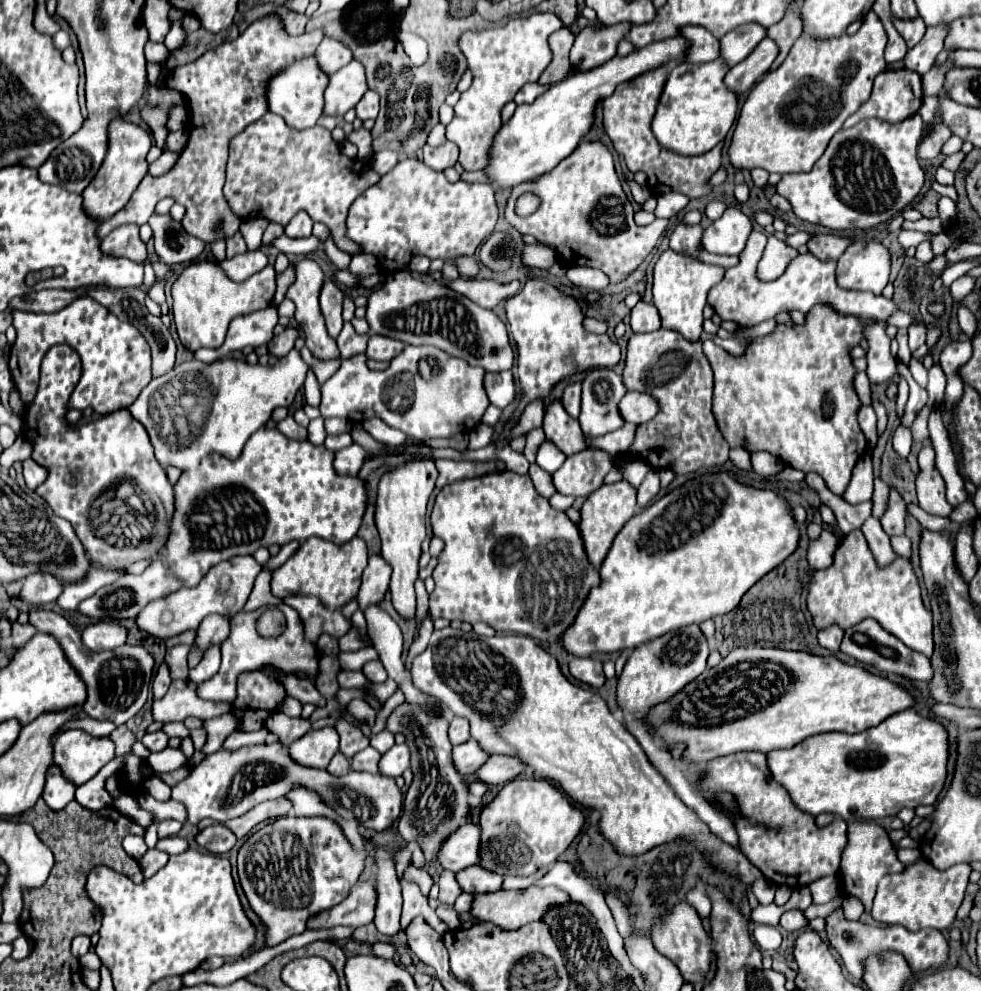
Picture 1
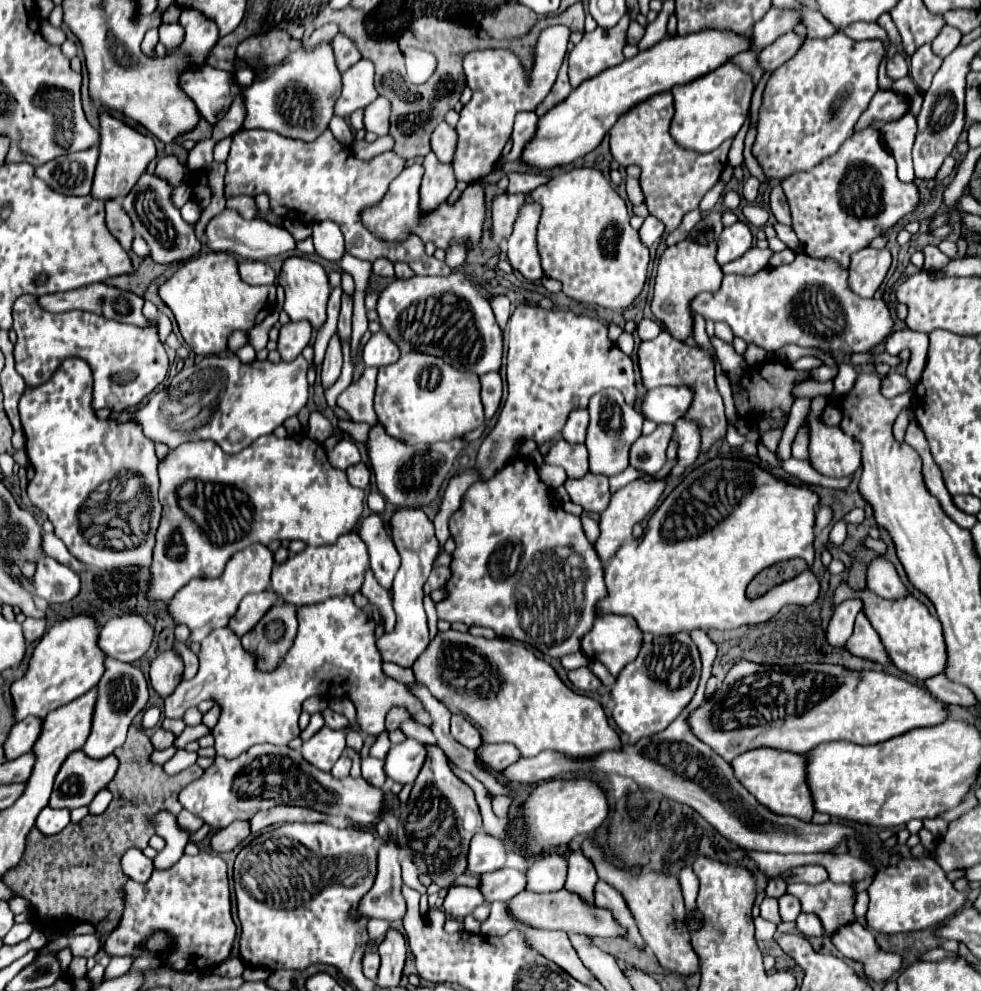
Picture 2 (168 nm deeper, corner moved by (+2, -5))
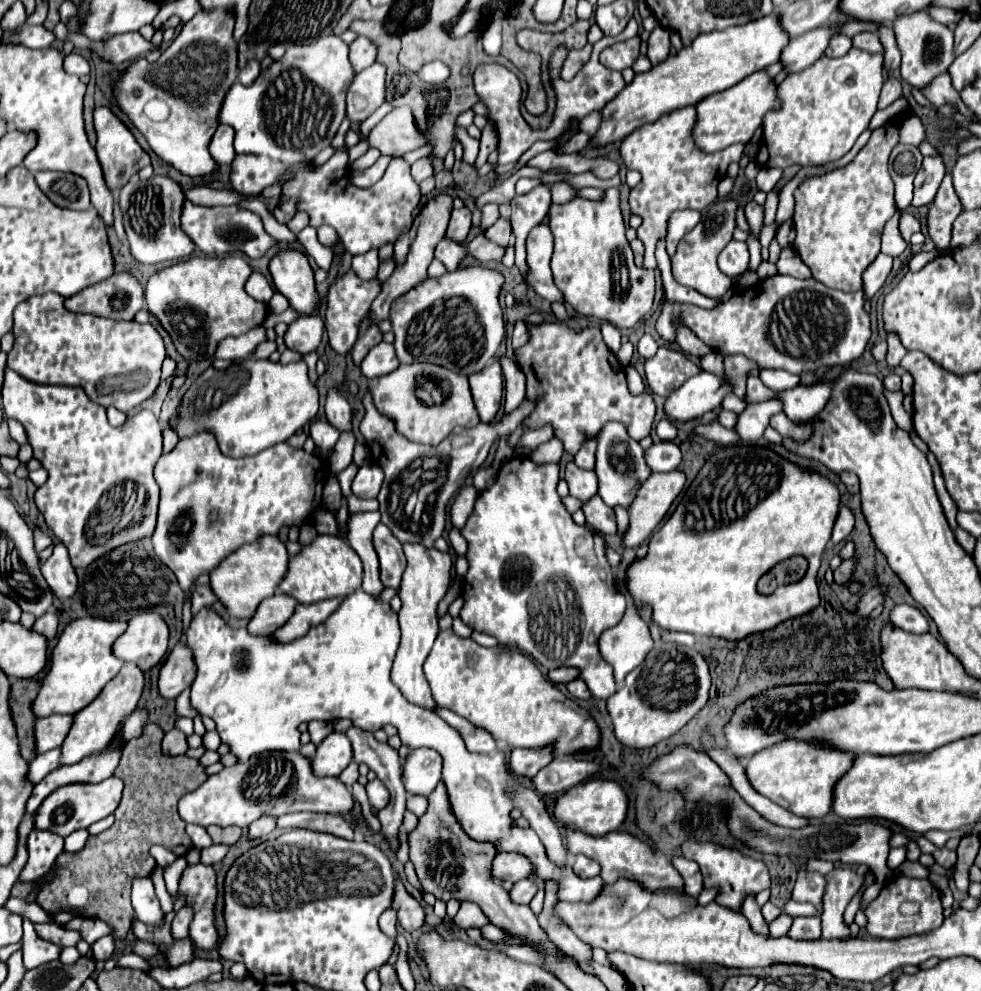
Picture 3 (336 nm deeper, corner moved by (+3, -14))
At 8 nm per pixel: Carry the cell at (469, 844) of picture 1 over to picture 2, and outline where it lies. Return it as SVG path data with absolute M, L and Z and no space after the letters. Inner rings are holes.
M477 832L471 838L467 854L467 872L485 874L505 866L505 846L499 838L493 838L485 832Z

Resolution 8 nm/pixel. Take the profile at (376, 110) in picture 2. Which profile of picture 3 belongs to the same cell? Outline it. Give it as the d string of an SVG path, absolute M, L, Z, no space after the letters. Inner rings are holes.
M396 107L370 131L368 143L382 155L396 159L430 143L430 139L416 127L416 119L408 107Z

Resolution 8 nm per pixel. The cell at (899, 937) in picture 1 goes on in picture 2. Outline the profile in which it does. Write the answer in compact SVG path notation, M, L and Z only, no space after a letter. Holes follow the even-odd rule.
M823 882L817 886L809 884L789 884L787 892L799 898L801 910L817 914L823 922L825 934L831 938L841 926L851 924L855 920L853 916L853 902L855 902L855 890L847 884L833 884Z

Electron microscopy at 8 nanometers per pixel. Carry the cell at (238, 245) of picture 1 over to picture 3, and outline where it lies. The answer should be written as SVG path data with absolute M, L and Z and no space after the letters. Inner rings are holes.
M184 201L182 205L182 215L180 215L180 225L186 235L196 243L200 251L206 255L224 255L224 253L236 253L242 251L248 257L260 257L264 255L270 247L274 247L274 239L264 231L262 221L256 213L248 209L238 209L238 207L204 207L196 205L192 201Z

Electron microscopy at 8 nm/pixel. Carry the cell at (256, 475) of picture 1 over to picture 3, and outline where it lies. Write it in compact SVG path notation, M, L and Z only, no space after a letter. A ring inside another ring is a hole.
M204 431L180 439L170 453L164 453L154 467L154 477L160 485L158 523L152 535L154 551L158 559L174 571L180 587L186 591L202 571L216 569L240 545L252 543L264 533L278 533L282 525L300 525L302 519L310 519L322 501L322 487L328 479L328 465L320 457L308 455L304 449L290 447L288 443L268 447L252 457L226 457L218 449L216 437ZM180 515L188 515L192 525L186 523L184 527L176 527L176 519Z

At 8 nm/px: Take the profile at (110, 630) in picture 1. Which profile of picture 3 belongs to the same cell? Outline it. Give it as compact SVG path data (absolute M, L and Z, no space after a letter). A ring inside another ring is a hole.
M140 611L128 621L128 629L114 643L116 655L124 661L134 661L150 671L156 667L168 649L168 625L154 611Z

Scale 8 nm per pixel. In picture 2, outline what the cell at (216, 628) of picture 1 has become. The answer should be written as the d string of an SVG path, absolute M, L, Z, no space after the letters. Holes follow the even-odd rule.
M267 590L267 592L261 592L261 594L249 594L241 600L239 604L239 610L235 612L235 616L229 620L229 628L235 632L235 634L245 634L249 628L253 628L253 624L259 622L259 618L277 602L279 598Z

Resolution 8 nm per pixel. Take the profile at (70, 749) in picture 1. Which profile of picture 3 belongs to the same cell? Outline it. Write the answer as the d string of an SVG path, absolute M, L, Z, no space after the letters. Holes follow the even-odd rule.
M110 777L96 785L64 787L64 791L54 791L52 795L48 795L48 799L44 799L44 803L38 807L34 815L34 827L42 831L52 831L60 837L68 837L70 833L78 829L88 829L92 823L112 815L120 803L120 795L122 795L122 781L116 777Z

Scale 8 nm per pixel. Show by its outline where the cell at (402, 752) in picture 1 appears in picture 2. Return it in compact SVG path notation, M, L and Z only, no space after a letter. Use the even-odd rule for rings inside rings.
M407 738L403 744L391 746L385 758L385 774L399 784L411 784L425 762L425 748L421 742Z

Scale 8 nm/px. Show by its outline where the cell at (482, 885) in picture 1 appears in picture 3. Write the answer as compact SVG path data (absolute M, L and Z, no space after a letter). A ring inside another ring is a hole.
M524 879L518 885L514 885L514 889L510 891L510 895L512 895L514 903L528 905L532 901L532 897L536 895L536 891L538 891L538 883L532 881L532 879Z

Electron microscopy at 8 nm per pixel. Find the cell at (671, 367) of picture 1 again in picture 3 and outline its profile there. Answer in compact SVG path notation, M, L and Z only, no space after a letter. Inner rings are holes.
M660 347L658 353L646 361L644 367L648 387L664 397L678 389L686 379L700 373L700 367L696 367L684 353L666 347Z

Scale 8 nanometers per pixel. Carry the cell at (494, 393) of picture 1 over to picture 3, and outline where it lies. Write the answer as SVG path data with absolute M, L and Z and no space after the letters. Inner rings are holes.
M492 361L480 373L472 375L470 387L472 387L472 395L474 395L480 421L490 423L500 409L502 393L504 393L504 377L502 377L500 363Z

